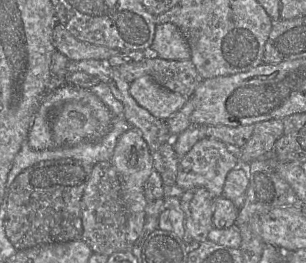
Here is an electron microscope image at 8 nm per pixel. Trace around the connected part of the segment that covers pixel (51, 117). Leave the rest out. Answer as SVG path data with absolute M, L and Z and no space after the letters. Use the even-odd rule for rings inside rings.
M64 83L43 98L28 133L27 142L34 150L71 148L95 143L109 131L115 116L90 90Z

